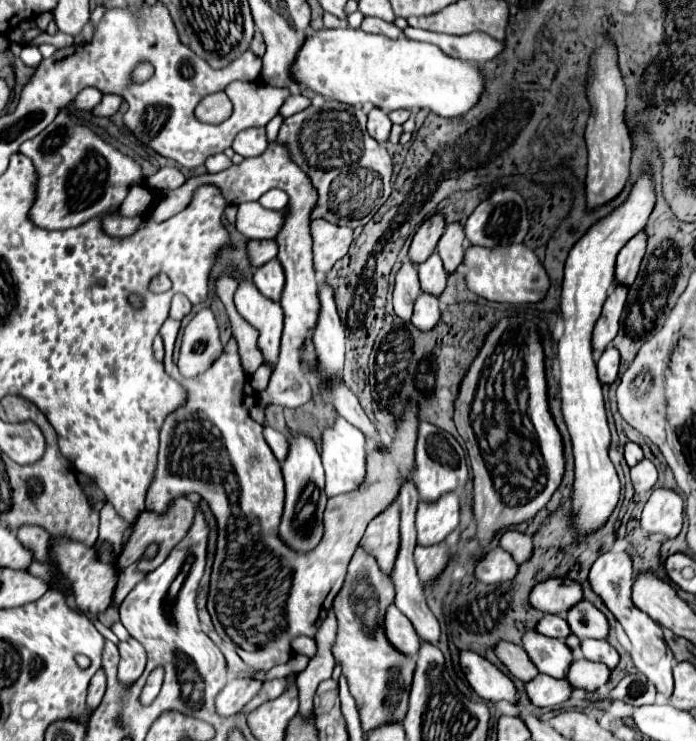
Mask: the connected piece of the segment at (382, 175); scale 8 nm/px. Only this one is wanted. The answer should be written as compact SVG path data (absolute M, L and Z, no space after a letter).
M326 101L322 107L308 107L284 119L278 141L286 143L292 159L308 173L318 189L318 205L312 219L322 217L334 225L362 227L392 191L392 161L382 143L366 131L366 113L358 107Z

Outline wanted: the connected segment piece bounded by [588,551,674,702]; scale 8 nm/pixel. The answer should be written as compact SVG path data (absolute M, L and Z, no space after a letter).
M608 551L608 553L604 553L592 565L588 581L590 581L592 591L602 599L602 603L612 611L612 615L620 621L622 629L626 631L626 635L628 635L628 639L632 643L630 655L632 655L632 661L634 661L636 669L640 673L644 673L648 677L648 681L652 681L656 685L657 697L661 696L662 702L668 701L670 695L672 695L672 687L674 687L674 681L672 681L672 651L664 641L662 629L646 613L642 613L630 599L632 561L630 561L628 553L626 551L620 551L620 553Z

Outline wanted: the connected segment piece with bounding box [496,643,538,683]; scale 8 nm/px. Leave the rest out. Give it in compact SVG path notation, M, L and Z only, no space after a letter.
M500 643L496 645L496 655L498 659L506 665L506 669L520 681L528 683L538 675L538 669L532 665L528 653L512 643Z

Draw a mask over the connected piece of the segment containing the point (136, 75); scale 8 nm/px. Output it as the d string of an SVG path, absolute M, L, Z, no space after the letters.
M140 61L140 63L136 63L136 67L134 67L132 75L130 75L130 81L132 83L142 83L142 81L150 79L152 73L154 73L154 67L148 61Z

